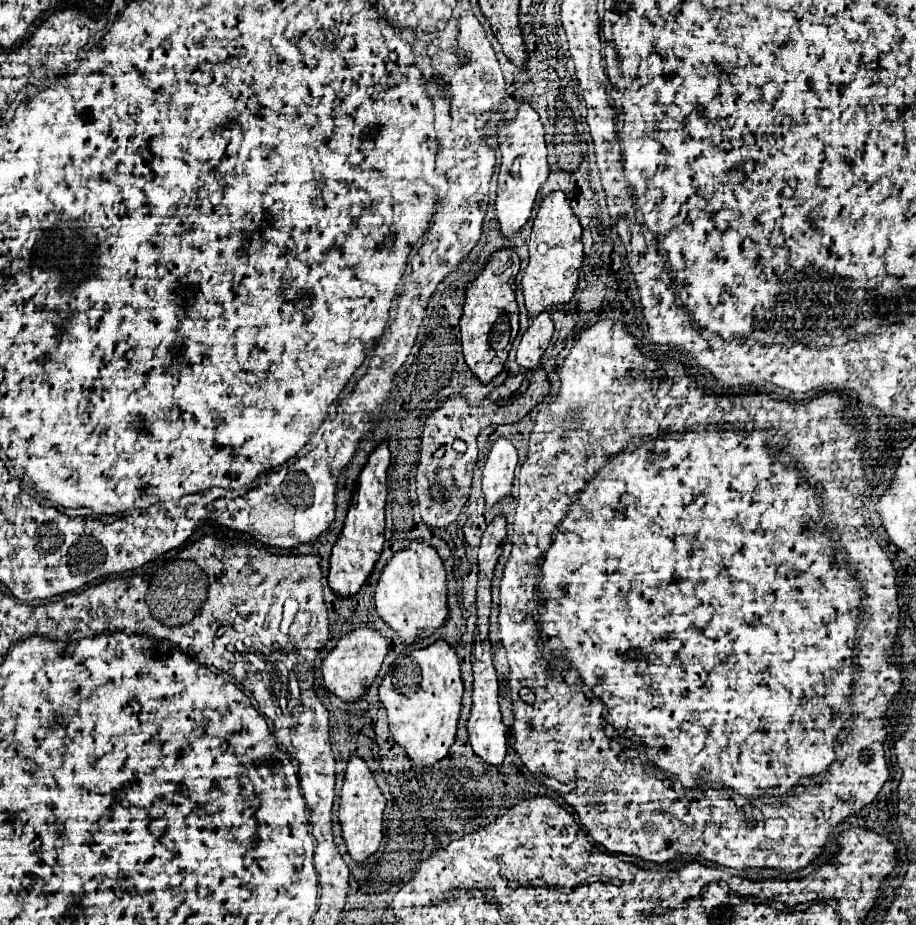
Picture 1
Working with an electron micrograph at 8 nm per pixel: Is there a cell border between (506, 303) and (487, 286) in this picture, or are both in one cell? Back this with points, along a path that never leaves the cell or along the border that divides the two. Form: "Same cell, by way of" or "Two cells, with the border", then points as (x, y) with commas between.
Same cell, by way of (503, 302)

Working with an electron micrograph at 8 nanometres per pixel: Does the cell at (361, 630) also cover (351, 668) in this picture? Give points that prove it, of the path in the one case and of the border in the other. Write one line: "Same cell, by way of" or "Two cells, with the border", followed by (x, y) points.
Same cell, by way of (361, 650)

